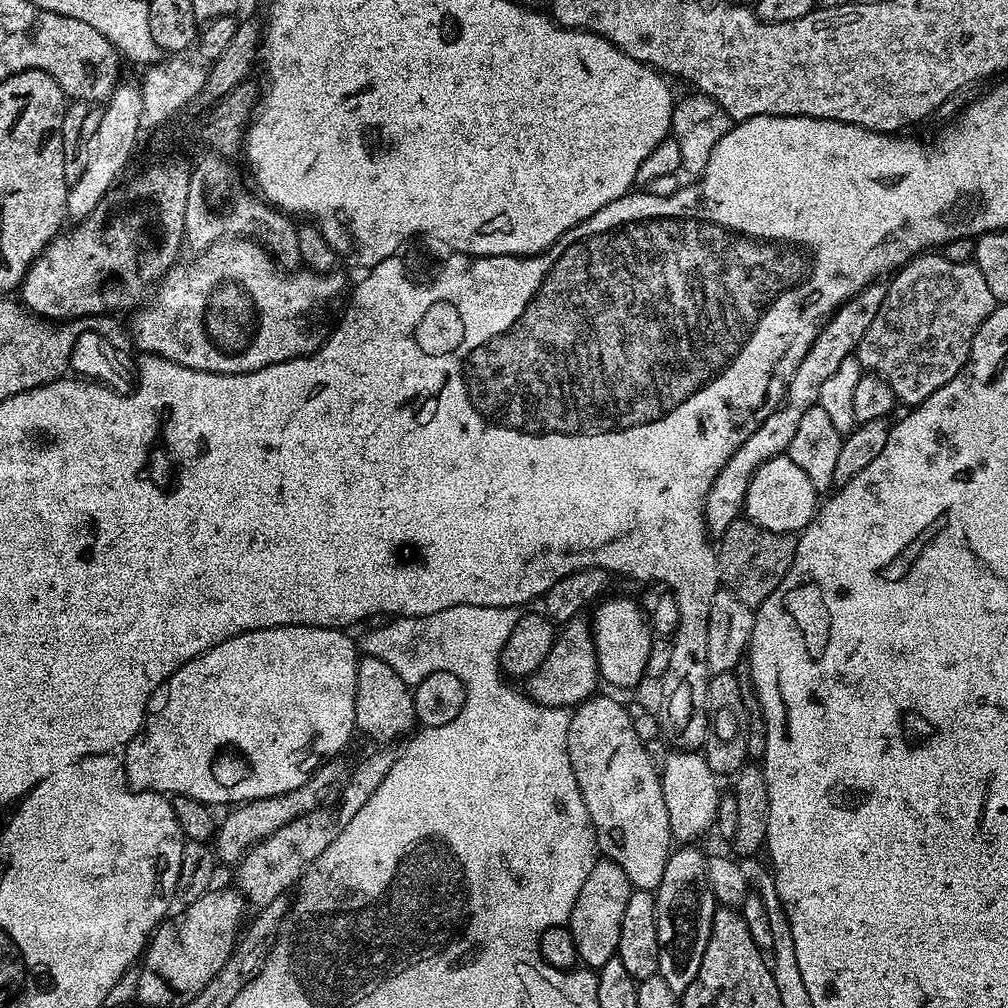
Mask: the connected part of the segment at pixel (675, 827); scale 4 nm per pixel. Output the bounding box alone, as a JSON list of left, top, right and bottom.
[660,750,722,842]

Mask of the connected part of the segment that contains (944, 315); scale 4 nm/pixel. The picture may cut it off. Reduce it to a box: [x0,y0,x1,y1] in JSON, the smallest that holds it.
[854,254,998,406]

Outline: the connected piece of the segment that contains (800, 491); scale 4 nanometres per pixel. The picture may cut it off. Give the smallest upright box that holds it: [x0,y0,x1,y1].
[743,454,818,534]

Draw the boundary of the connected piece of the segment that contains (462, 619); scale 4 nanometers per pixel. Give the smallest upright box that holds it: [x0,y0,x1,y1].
[359,606,524,692]

